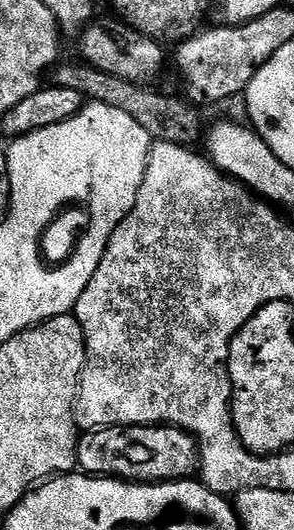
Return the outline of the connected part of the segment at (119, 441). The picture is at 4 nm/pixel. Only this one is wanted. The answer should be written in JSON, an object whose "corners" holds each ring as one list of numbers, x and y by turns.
{"corners":[[138,423,132,427,98,427,95,431,82,432,79,437,79,444,77,445,77,467,80,472,94,475,96,477,110,477,113,479,122,479,124,481,134,481,137,483,170,483,176,479,192,478,192,476,200,470,201,460,199,458,199,444,196,443,195,436,190,435,189,432,170,425,148,425,146,423]]}

